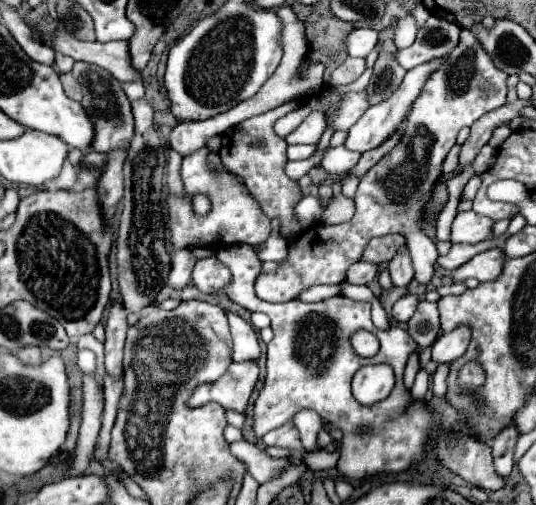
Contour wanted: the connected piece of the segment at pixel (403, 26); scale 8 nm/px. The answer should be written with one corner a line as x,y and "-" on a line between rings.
405,16
397,22
395,26
395,34
393,34
393,40
399,49
404,49
415,40
415,34
417,34
417,22
413,16

